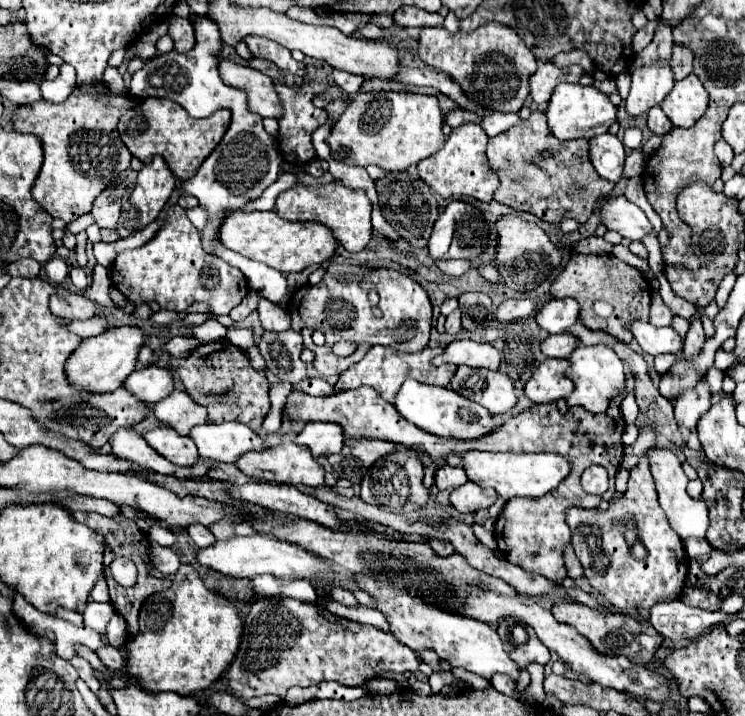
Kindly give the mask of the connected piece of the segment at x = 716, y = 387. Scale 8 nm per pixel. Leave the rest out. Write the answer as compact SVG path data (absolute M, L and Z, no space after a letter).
M711 365L711 369L707 369L707 375L705 375L705 381L709 383L711 391L713 393L719 393L721 391L721 381L723 381L725 373L721 369L717 369L715 365Z

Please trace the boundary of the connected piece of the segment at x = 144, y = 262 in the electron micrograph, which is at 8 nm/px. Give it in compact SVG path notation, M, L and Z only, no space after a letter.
M179 205L169 207L163 227L149 243L119 253L113 261L111 271L113 285L131 303L157 303L161 309L177 313L185 313L187 307L195 301L205 301L209 303L211 313L229 315L229 311L239 305L249 293L245 275L239 269L203 251L199 229L191 225L185 209L181 209Z

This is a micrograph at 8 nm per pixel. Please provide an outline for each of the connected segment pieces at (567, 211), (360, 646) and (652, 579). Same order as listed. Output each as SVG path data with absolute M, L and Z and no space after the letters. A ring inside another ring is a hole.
M531 113L529 119L489 139L489 165L501 181L499 189L495 191L495 199L517 211L533 213L547 223L557 225L563 217L571 217L579 223L585 223L593 213L593 203L597 207L597 203L605 199L615 187L615 183L609 183L607 179L599 177L599 173L589 161L587 149L587 139L559 141L549 131L545 113ZM541 149L554 151L555 155L543 161L543 157L539 157Z
M289 597L255 599L245 619L239 653L227 671L229 687L241 699L259 695L285 697L291 687L311 687L321 681L337 681L347 687L361 687L385 671L417 673L419 681L427 677L419 671L417 655L399 645L391 633L373 625L355 623L337 617L319 603L303 603Z
M641 455L641 463L631 471L627 493L613 501L607 511L599 509L569 509L567 525L573 533L573 547L583 565L583 573L593 589L597 589L609 605L625 611L651 607L661 601L673 601L681 595L687 569L677 561L677 555L685 555L679 535L671 529L663 509L657 503L655 483L647 465L647 457ZM635 521L633 557L631 545L625 537L625 523ZM643 523L649 523L645 529Z

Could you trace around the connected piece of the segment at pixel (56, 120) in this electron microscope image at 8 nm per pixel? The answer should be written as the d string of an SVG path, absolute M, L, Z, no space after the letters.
M105 83L79 85L63 103L37 101L21 105L13 111L13 129L33 133L43 145L43 167L33 185L33 199L53 217L65 223L91 211L95 197L111 185L111 181L131 165L131 153L123 145L117 123L119 117L133 107L127 95L115 95Z

